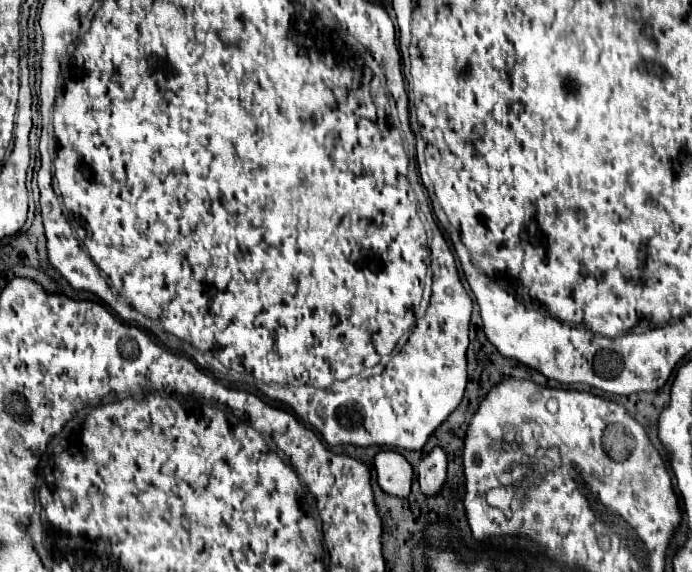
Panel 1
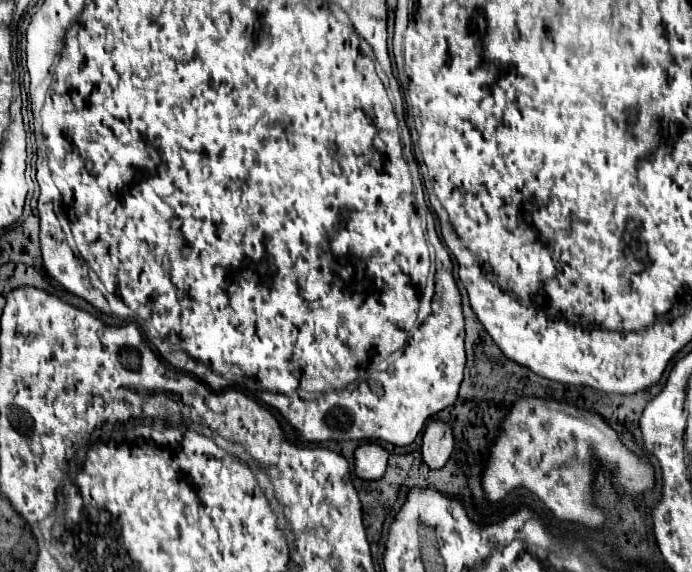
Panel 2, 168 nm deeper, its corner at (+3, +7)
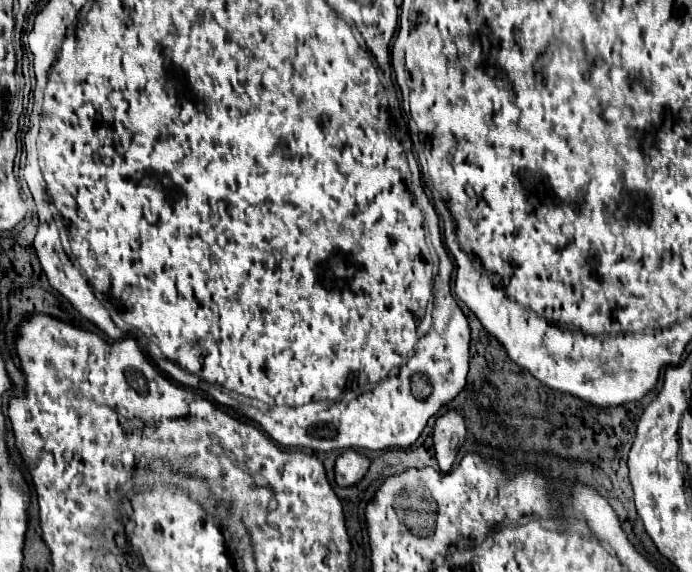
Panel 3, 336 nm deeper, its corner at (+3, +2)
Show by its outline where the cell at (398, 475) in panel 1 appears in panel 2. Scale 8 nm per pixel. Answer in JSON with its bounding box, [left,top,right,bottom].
[354,444,388,480]

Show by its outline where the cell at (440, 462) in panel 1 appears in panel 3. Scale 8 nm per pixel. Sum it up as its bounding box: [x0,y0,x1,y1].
[434,411,466,471]

